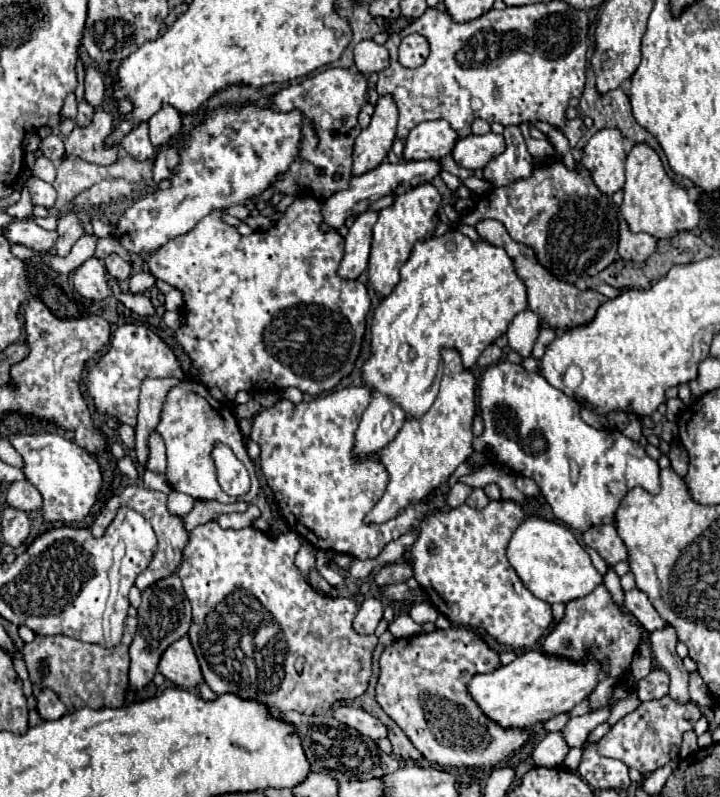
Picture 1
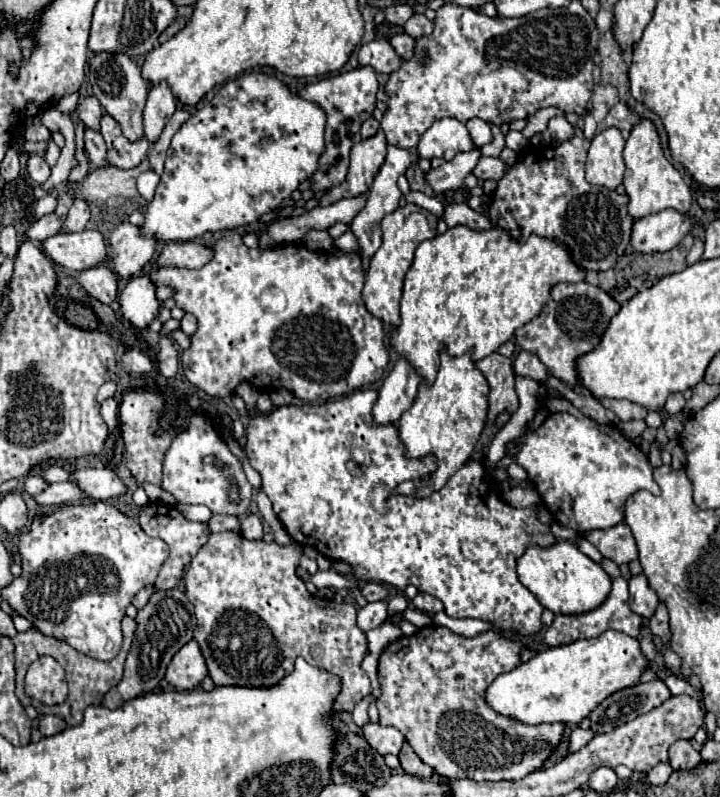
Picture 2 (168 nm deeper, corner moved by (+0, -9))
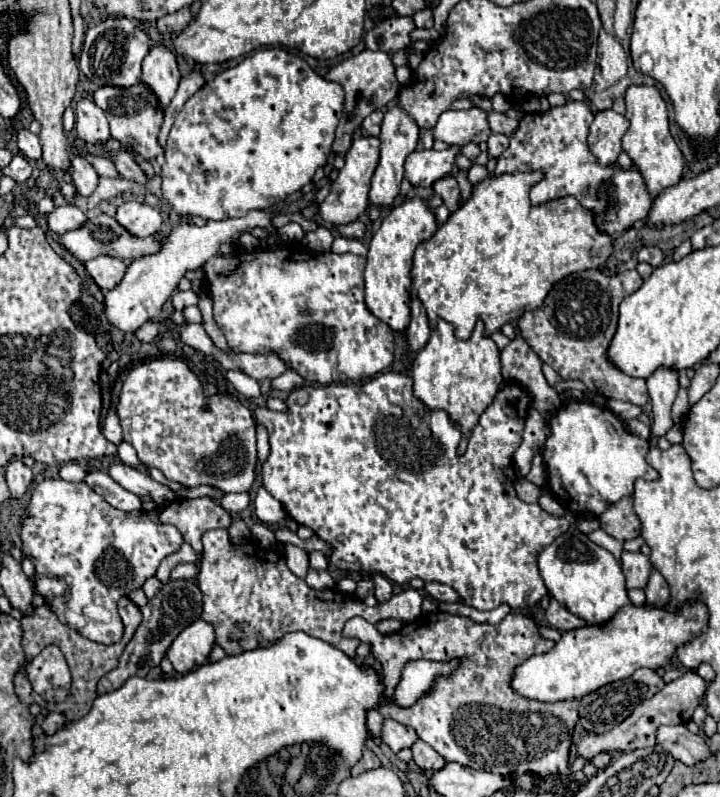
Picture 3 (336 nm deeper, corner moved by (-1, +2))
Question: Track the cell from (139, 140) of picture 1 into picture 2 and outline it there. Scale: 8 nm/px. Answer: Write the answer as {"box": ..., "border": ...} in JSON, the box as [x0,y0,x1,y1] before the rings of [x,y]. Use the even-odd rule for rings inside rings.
{"box":[87,55,149,141],"border":[[[93,55],[89,61],[87,81],[101,107],[105,107],[105,111],[121,125],[125,137],[131,141],[143,137],[143,107],[149,93],[149,81],[143,79],[141,67],[129,59],[129,55]]]}

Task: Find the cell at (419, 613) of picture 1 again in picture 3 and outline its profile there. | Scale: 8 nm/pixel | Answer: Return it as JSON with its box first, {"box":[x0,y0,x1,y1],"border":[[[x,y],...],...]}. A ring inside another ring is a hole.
{"box":[196,528,422,658],"border":[[[226,528],[204,532],[202,544],[204,550],[196,576],[202,590],[202,620],[214,626],[216,644],[228,656],[238,656],[246,650],[256,650],[258,646],[266,648],[272,642],[282,640],[288,632],[304,630],[354,658],[360,641],[342,636],[342,628],[350,618],[360,616],[370,624],[376,624],[386,618],[414,622],[420,616],[422,596],[414,588],[408,588],[402,594],[392,596],[386,604],[378,604],[374,608],[366,606],[358,598],[352,598],[350,594],[336,590],[328,590],[328,596],[320,594],[318,598],[316,590],[308,588],[302,578],[288,570],[284,554],[276,548],[260,548],[258,554],[258,546],[252,546],[250,542],[240,546],[234,544]]]}

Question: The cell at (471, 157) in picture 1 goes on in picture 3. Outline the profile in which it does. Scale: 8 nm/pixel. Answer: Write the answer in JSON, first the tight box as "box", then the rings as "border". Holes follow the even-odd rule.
{"box":[404,146,460,186],"border":[[[450,146],[442,152],[416,150],[406,158],[404,176],[412,186],[432,186],[436,180],[456,170],[456,156],[460,154],[460,150],[460,146]]]}

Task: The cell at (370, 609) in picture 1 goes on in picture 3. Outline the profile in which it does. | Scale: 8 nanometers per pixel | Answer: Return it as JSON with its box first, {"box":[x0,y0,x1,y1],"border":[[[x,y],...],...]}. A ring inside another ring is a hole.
{"box":[372,576,392,604],"border":[[[374,576],[372,580],[374,580],[374,586],[376,586],[376,590],[374,590],[376,600],[380,604],[388,602],[392,598],[392,582],[388,578],[384,578],[384,576]]]}

